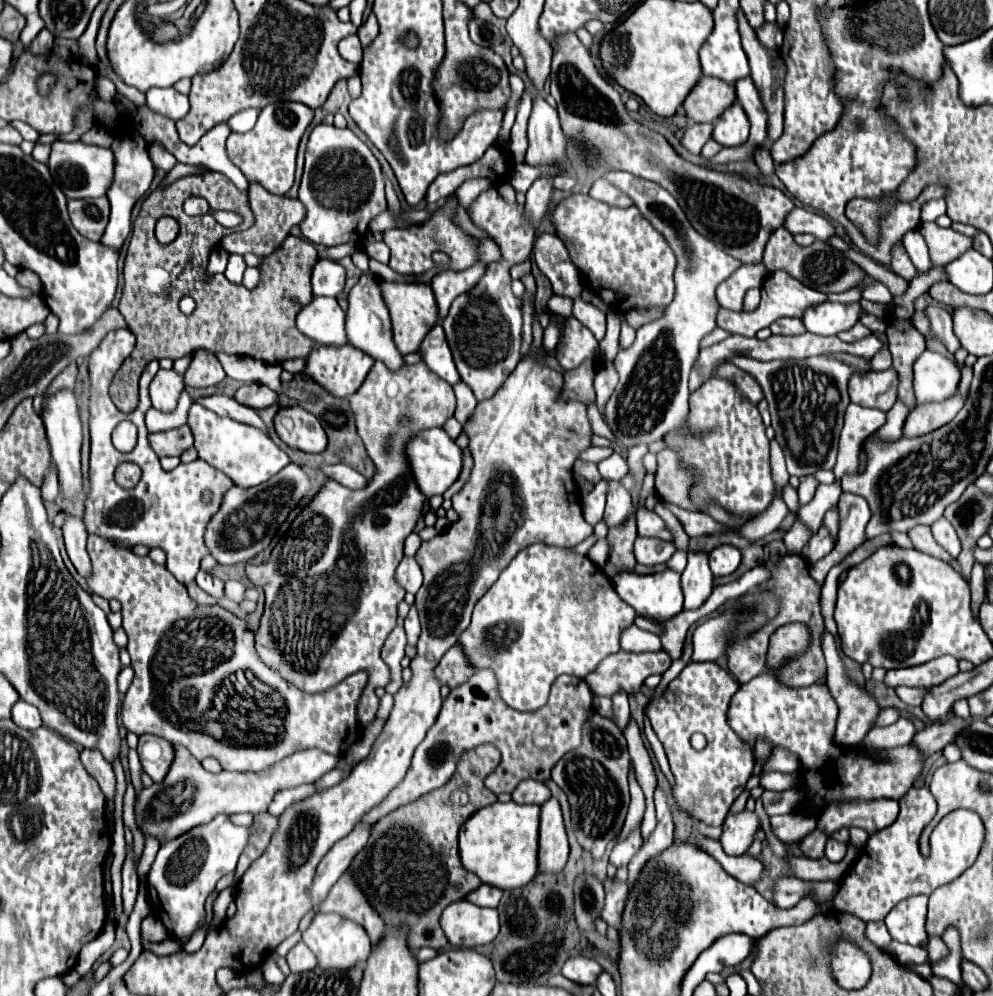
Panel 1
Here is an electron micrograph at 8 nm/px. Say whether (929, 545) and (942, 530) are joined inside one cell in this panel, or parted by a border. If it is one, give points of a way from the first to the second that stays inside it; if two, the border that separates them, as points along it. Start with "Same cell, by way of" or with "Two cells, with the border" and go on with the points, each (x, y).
Two cells, with the border (930, 525), (935, 540), (954, 559)

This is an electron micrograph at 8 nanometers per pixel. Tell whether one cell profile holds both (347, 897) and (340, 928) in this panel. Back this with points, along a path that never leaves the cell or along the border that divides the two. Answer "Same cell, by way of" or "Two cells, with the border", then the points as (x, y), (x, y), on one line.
Two cells, with the border (320, 913), (335, 913), (343, 916), (343, 918), (355, 921), (357, 924), (360, 924), (367, 931), (372, 947)

